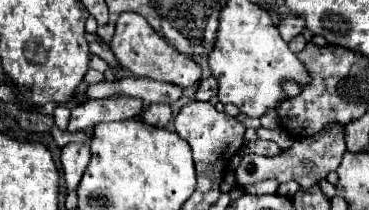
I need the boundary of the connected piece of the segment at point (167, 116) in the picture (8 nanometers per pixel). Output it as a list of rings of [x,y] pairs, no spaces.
[[[150,104],[142,112],[142,120],[146,120],[152,126],[166,128],[170,124],[170,120],[172,120],[172,108],[168,104]]]

